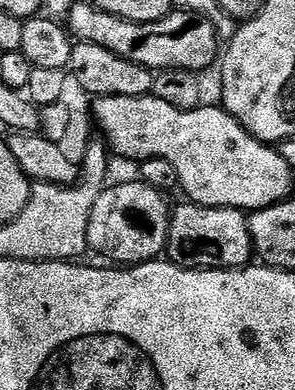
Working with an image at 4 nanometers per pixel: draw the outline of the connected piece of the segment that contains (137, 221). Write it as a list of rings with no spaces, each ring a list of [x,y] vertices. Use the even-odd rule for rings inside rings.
[[[132,178],[128,184],[105,187],[93,203],[89,216],[88,249],[92,253],[100,252],[107,259],[104,261],[115,266],[146,264],[149,260],[162,257],[173,219],[173,208],[167,205],[167,199],[164,193],[138,178]]]

